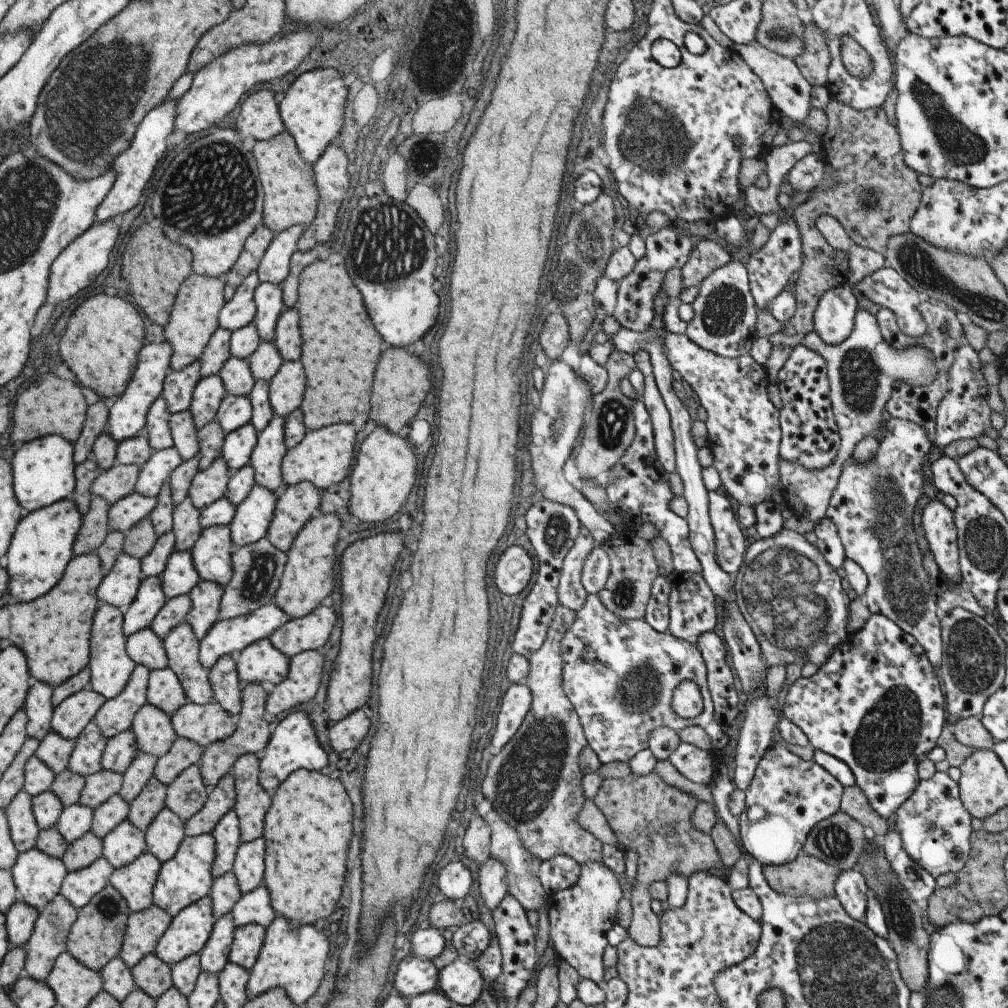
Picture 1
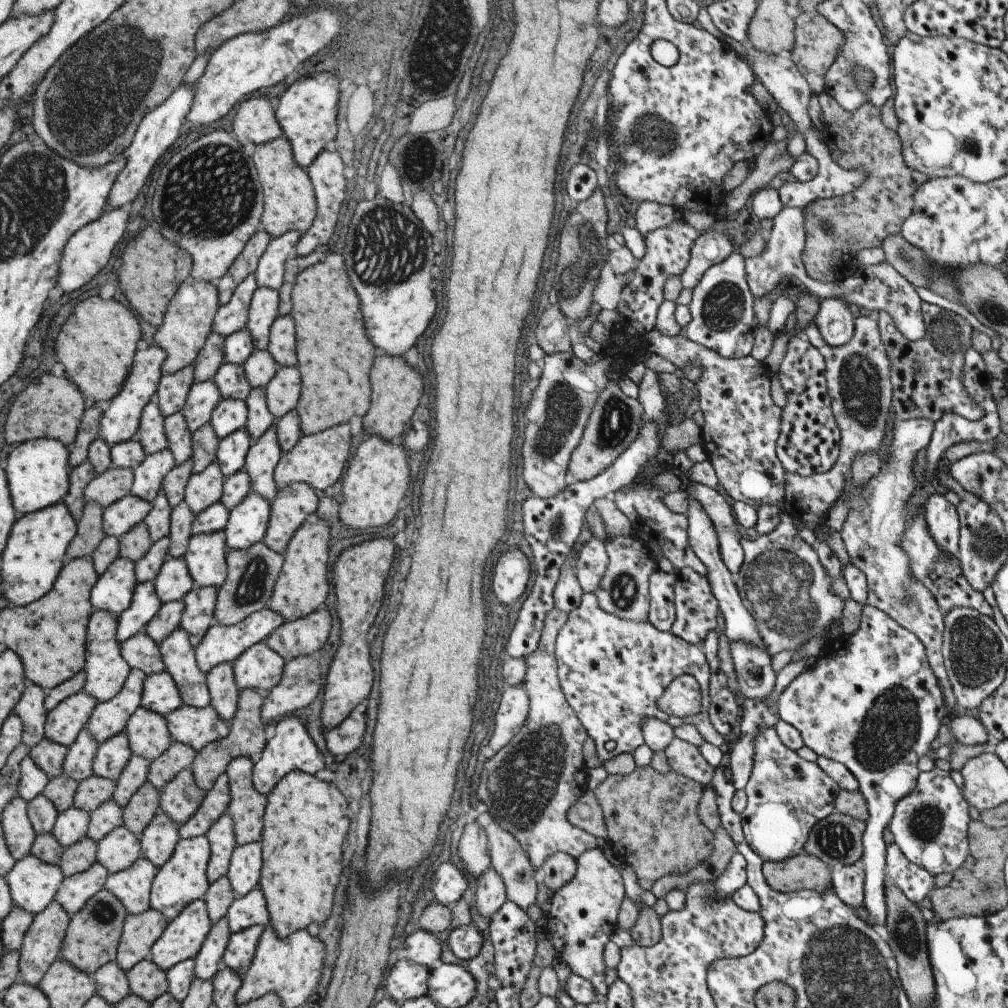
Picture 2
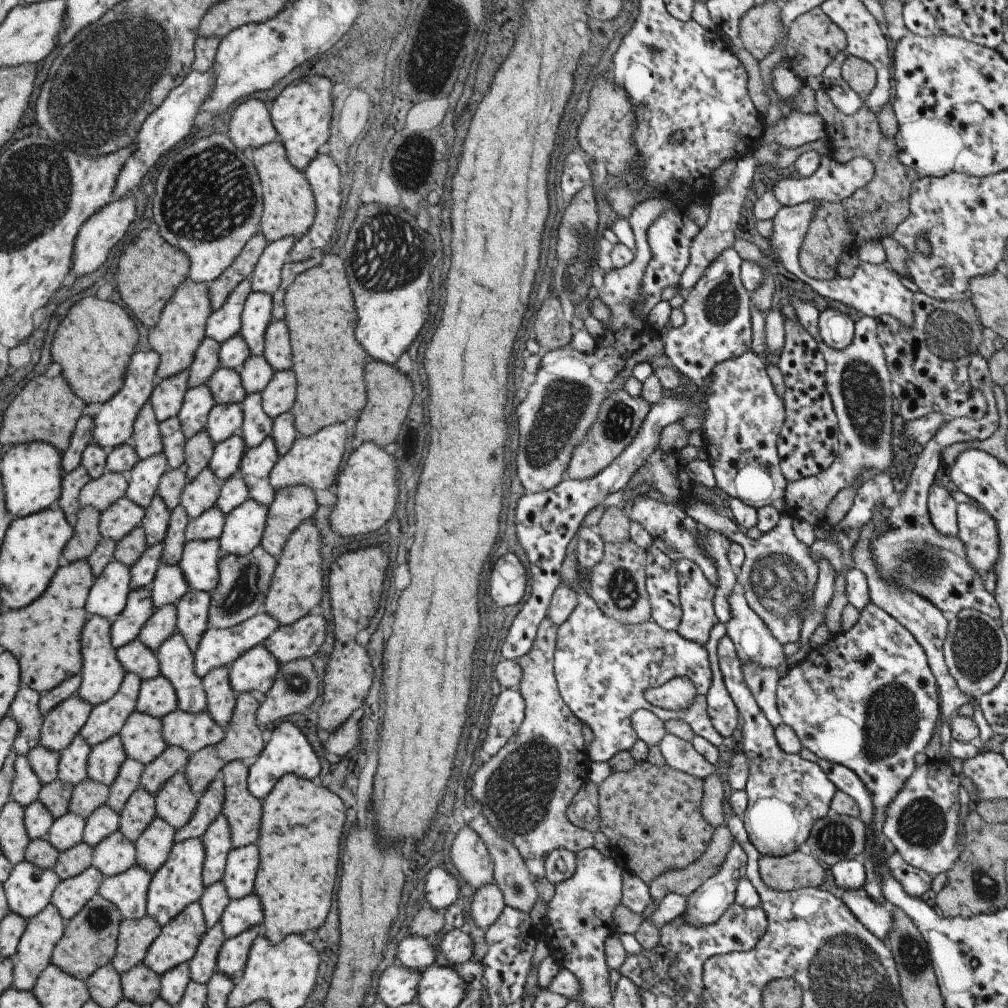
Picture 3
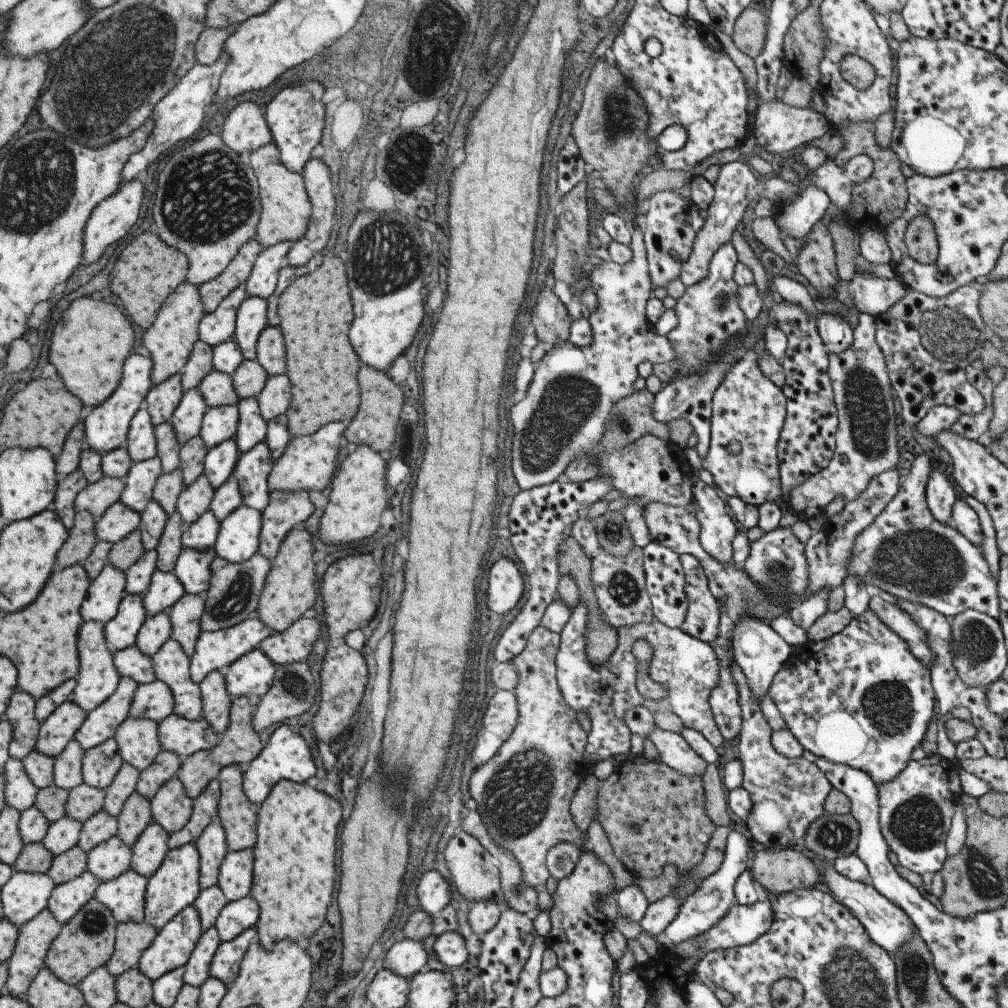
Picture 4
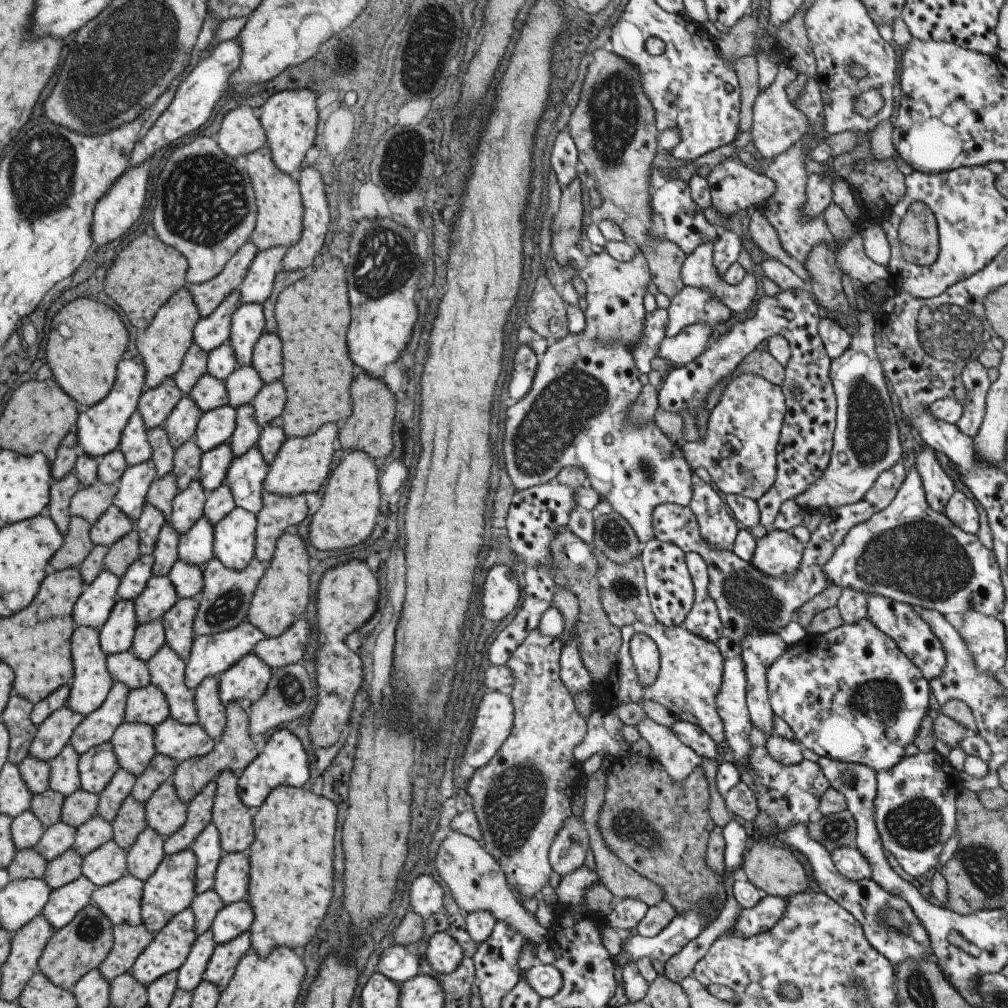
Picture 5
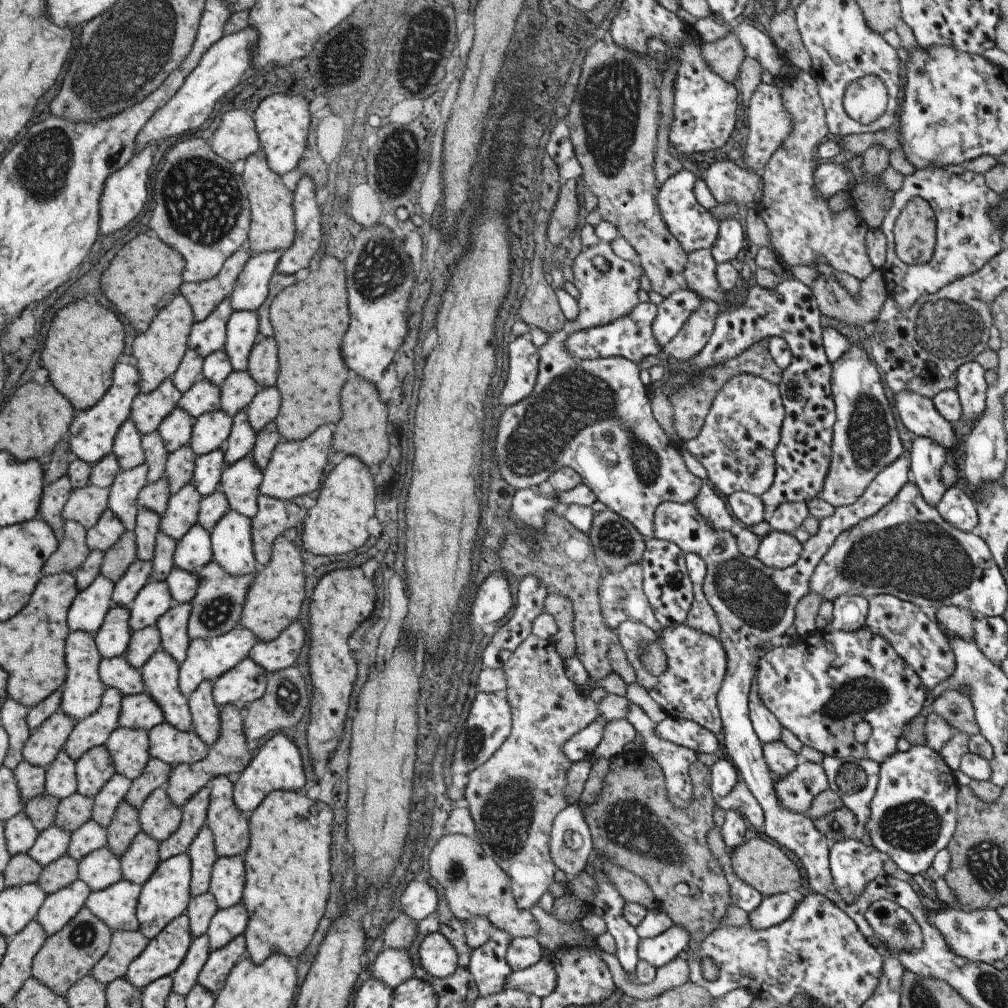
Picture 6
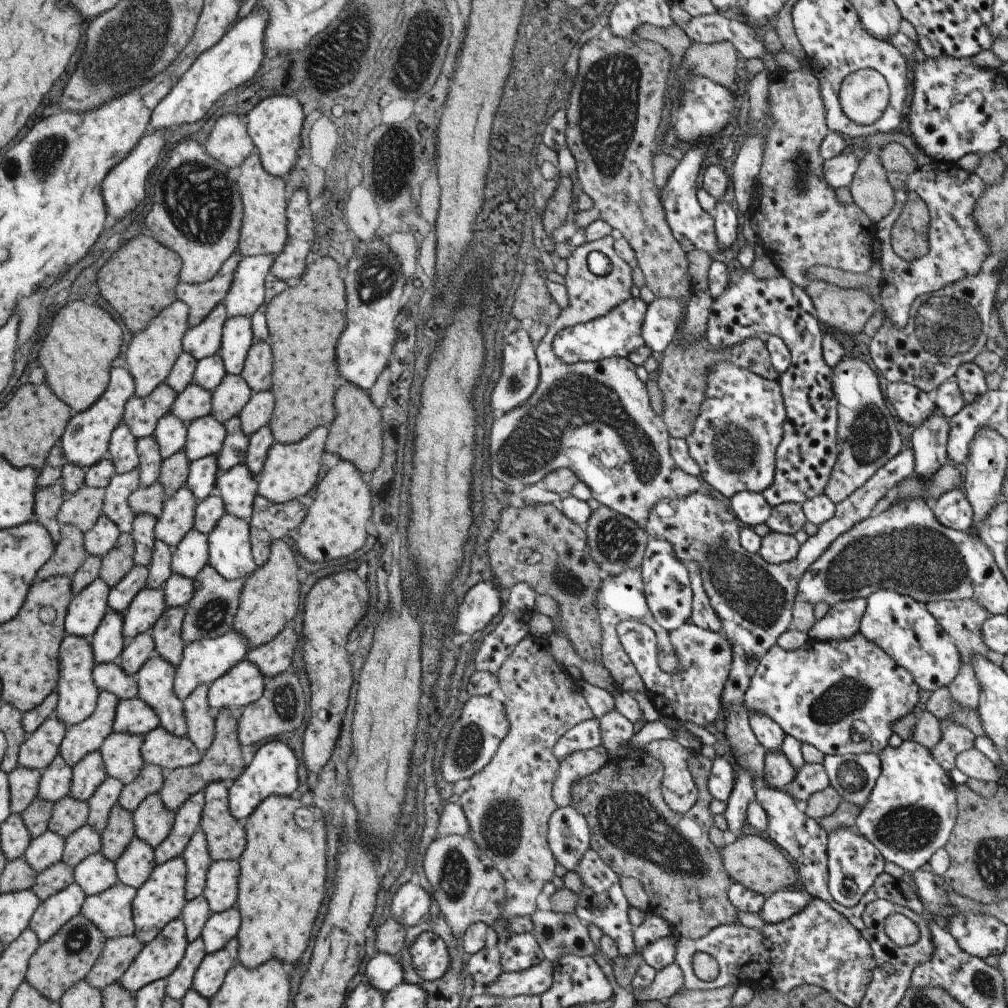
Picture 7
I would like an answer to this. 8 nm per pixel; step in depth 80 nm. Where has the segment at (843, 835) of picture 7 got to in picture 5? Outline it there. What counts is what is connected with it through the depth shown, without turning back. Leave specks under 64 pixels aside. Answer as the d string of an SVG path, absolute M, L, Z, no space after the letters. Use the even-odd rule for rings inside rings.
M855 846L835 848L830 853L830 860L833 868L839 872L839 876L849 882L859 882L859 880L871 878L871 866Z

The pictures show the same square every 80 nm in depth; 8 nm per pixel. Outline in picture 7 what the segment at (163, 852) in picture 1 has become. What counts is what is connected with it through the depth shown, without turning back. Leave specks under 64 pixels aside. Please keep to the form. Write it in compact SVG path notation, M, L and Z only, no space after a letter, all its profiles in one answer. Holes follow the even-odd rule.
M134 837L114 862L114 866L118 883L135 889L140 888L156 866L153 849L149 844Z

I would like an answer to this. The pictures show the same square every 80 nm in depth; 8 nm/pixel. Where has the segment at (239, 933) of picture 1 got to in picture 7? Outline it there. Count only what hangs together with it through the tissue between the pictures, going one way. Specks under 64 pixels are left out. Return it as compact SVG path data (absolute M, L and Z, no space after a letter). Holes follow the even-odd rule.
M235 937L231 938L220 950L203 956L193 974L191 989L195 990L201 998L209 1001L221 987L225 974L235 964L235 956L237 956Z

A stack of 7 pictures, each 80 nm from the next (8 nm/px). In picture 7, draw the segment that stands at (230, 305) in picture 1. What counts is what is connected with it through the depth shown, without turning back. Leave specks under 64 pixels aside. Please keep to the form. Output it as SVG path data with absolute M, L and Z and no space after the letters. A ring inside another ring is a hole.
M219 304L212 308L197 326L189 327L181 340L182 352L191 354L197 362L207 356L218 353L221 332L225 323L225 308Z

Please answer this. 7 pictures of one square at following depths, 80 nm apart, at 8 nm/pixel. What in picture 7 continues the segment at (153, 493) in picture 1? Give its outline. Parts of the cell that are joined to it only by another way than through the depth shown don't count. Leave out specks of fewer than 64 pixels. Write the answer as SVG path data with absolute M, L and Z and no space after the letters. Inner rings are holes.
M137 467L125 473L115 473L104 489L105 495L102 501L101 514L107 516L111 523L117 526L120 533L130 533L132 530L135 514L127 505L127 500L140 487L138 477Z

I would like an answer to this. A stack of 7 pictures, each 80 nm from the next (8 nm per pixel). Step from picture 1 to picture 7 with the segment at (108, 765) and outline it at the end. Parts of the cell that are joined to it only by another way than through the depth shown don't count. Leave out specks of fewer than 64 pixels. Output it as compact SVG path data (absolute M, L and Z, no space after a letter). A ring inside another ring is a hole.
M91 752L83 756L79 763L71 767L71 782L69 782L69 798L75 798L81 802L86 802L95 788L105 780L103 772L103 762L99 752Z

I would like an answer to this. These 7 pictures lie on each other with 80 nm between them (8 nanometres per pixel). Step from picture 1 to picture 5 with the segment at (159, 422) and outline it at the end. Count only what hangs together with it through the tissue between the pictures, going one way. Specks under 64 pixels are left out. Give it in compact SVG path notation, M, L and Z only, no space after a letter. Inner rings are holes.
M135 410L133 415L129 416L127 424L123 426L123 431L119 436L119 444L117 444L117 450L121 452L126 467L137 465L150 459L151 448L147 444L145 434L143 420L141 420L139 412Z

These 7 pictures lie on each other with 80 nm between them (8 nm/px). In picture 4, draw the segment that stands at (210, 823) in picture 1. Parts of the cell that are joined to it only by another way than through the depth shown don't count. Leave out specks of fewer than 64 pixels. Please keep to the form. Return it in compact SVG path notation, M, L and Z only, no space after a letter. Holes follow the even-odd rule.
M215 778L192 800L188 821L168 838L168 848L177 848L186 842L196 840L203 829L216 817L220 797L220 784Z

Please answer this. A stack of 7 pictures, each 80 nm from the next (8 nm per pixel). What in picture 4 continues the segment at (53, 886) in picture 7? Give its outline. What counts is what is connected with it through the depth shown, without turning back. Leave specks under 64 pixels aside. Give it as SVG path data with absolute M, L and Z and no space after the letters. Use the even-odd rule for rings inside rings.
M72 846L52 858L46 875L51 877L55 885L73 880L86 870L86 854L79 846Z

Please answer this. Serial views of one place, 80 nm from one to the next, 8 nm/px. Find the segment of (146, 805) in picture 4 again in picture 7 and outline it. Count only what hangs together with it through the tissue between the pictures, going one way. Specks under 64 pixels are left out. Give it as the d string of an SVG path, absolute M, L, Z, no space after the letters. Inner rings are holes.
M116 803L110 809L105 828L100 833L99 852L105 856L105 859L115 862L133 838L131 814L127 810L119 808L119 804Z

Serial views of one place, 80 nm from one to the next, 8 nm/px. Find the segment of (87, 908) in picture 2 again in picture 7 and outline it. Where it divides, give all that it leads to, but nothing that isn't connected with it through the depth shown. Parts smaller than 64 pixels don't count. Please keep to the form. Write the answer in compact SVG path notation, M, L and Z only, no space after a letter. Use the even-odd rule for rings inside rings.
M78 913L71 920L67 920L67 923L63 924L54 936L38 946L29 961L25 982L33 986L35 991L45 996L47 1000L58 1002L73 984L84 979L103 950L106 940L105 936L89 920L85 920Z

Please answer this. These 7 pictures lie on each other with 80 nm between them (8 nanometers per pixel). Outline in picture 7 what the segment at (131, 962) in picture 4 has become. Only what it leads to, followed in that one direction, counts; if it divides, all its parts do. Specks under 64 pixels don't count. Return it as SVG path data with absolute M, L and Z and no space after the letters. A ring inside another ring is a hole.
M133 935L107 939L95 964L84 977L85 982L97 990L118 983L123 972L141 952L142 946Z

